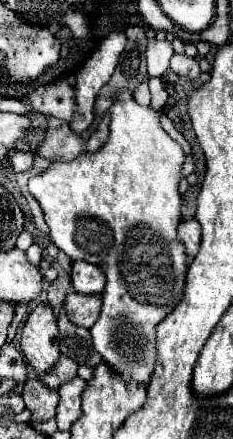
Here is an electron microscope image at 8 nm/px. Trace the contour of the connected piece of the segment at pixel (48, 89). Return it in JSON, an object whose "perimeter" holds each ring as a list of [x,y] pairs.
{"perimeter":[[[63,80],[51,82],[49,86],[41,86],[25,100],[33,104],[33,112],[39,112],[43,116],[55,116],[67,122],[73,118],[73,112],[75,112],[73,88]]]}

